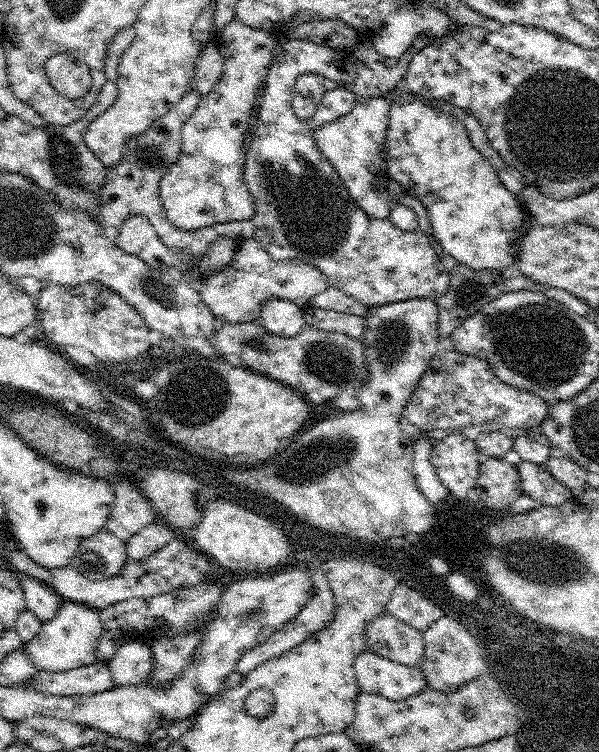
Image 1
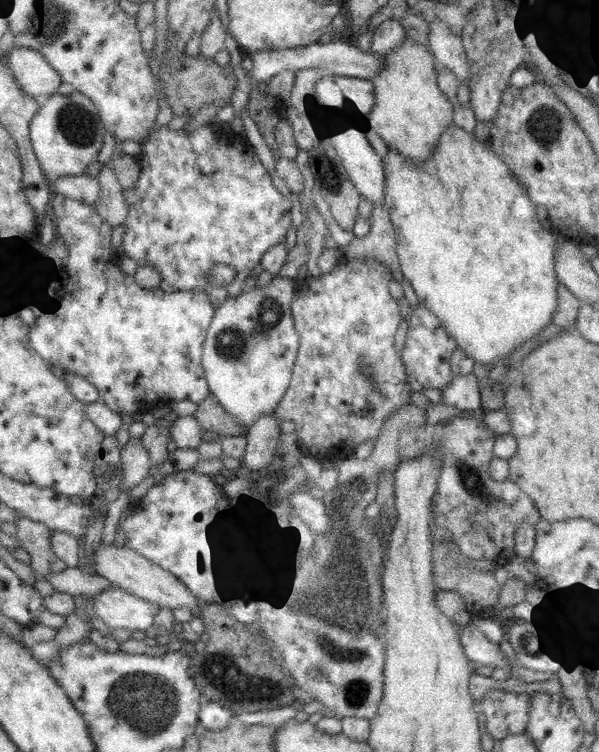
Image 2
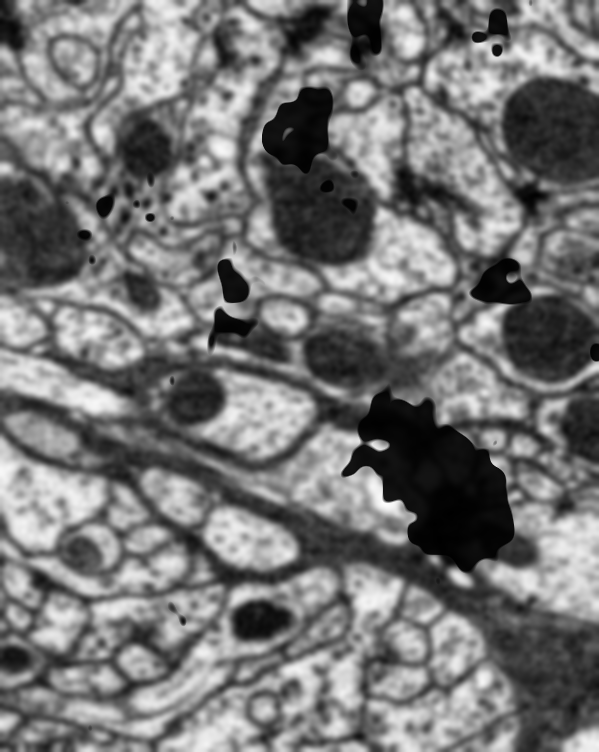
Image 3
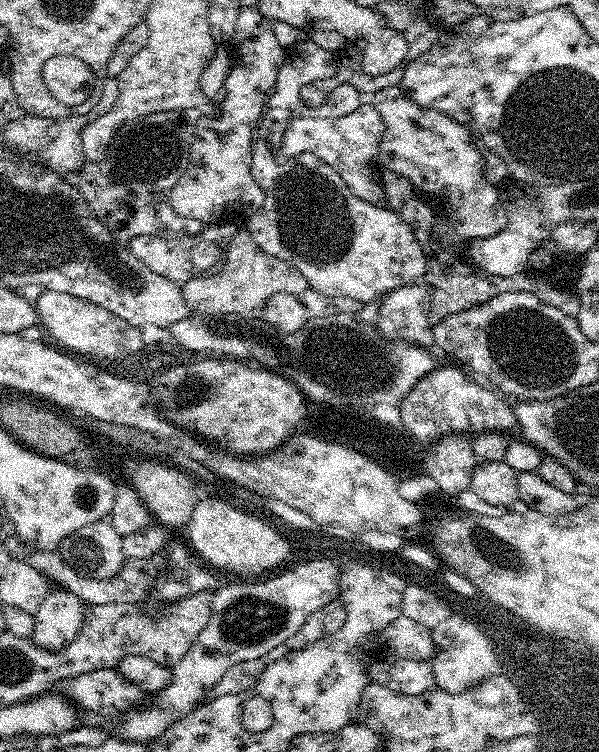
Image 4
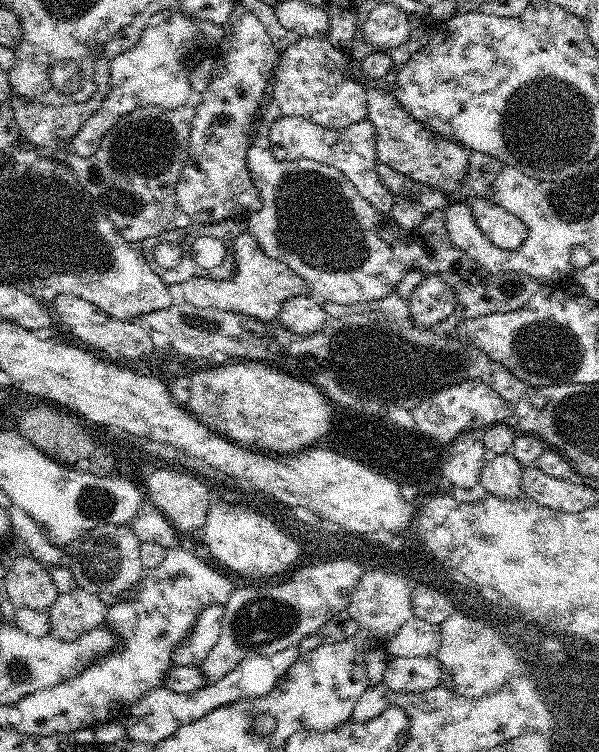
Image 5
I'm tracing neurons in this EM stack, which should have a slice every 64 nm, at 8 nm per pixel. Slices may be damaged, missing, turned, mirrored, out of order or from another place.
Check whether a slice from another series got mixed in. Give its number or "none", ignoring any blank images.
2

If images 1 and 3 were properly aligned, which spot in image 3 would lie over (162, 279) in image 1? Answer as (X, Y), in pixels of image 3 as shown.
(158, 289)

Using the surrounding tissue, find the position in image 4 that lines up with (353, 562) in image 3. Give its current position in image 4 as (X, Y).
(343, 561)

